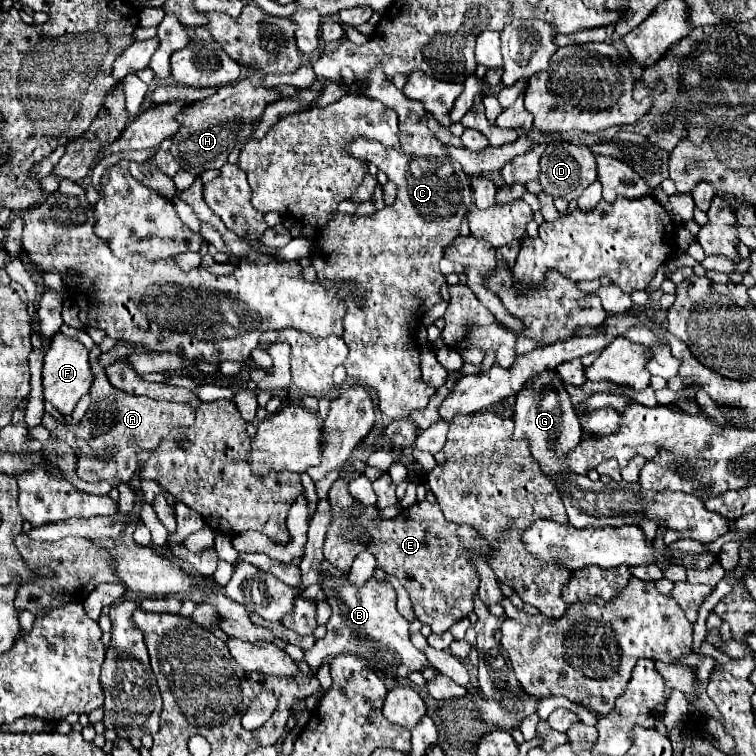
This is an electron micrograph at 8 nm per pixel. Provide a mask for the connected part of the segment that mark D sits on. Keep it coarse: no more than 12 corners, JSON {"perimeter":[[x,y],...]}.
{"perimeter":[[555,141],[543,153],[545,193],[577,199],[597,179],[589,147]]}

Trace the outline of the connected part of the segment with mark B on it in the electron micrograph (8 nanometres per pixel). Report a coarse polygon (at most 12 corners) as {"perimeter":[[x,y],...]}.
{"perimeter":[[323,561],[319,583],[333,615],[305,651],[353,653],[383,677],[431,667],[409,639],[395,589],[345,585]]}

